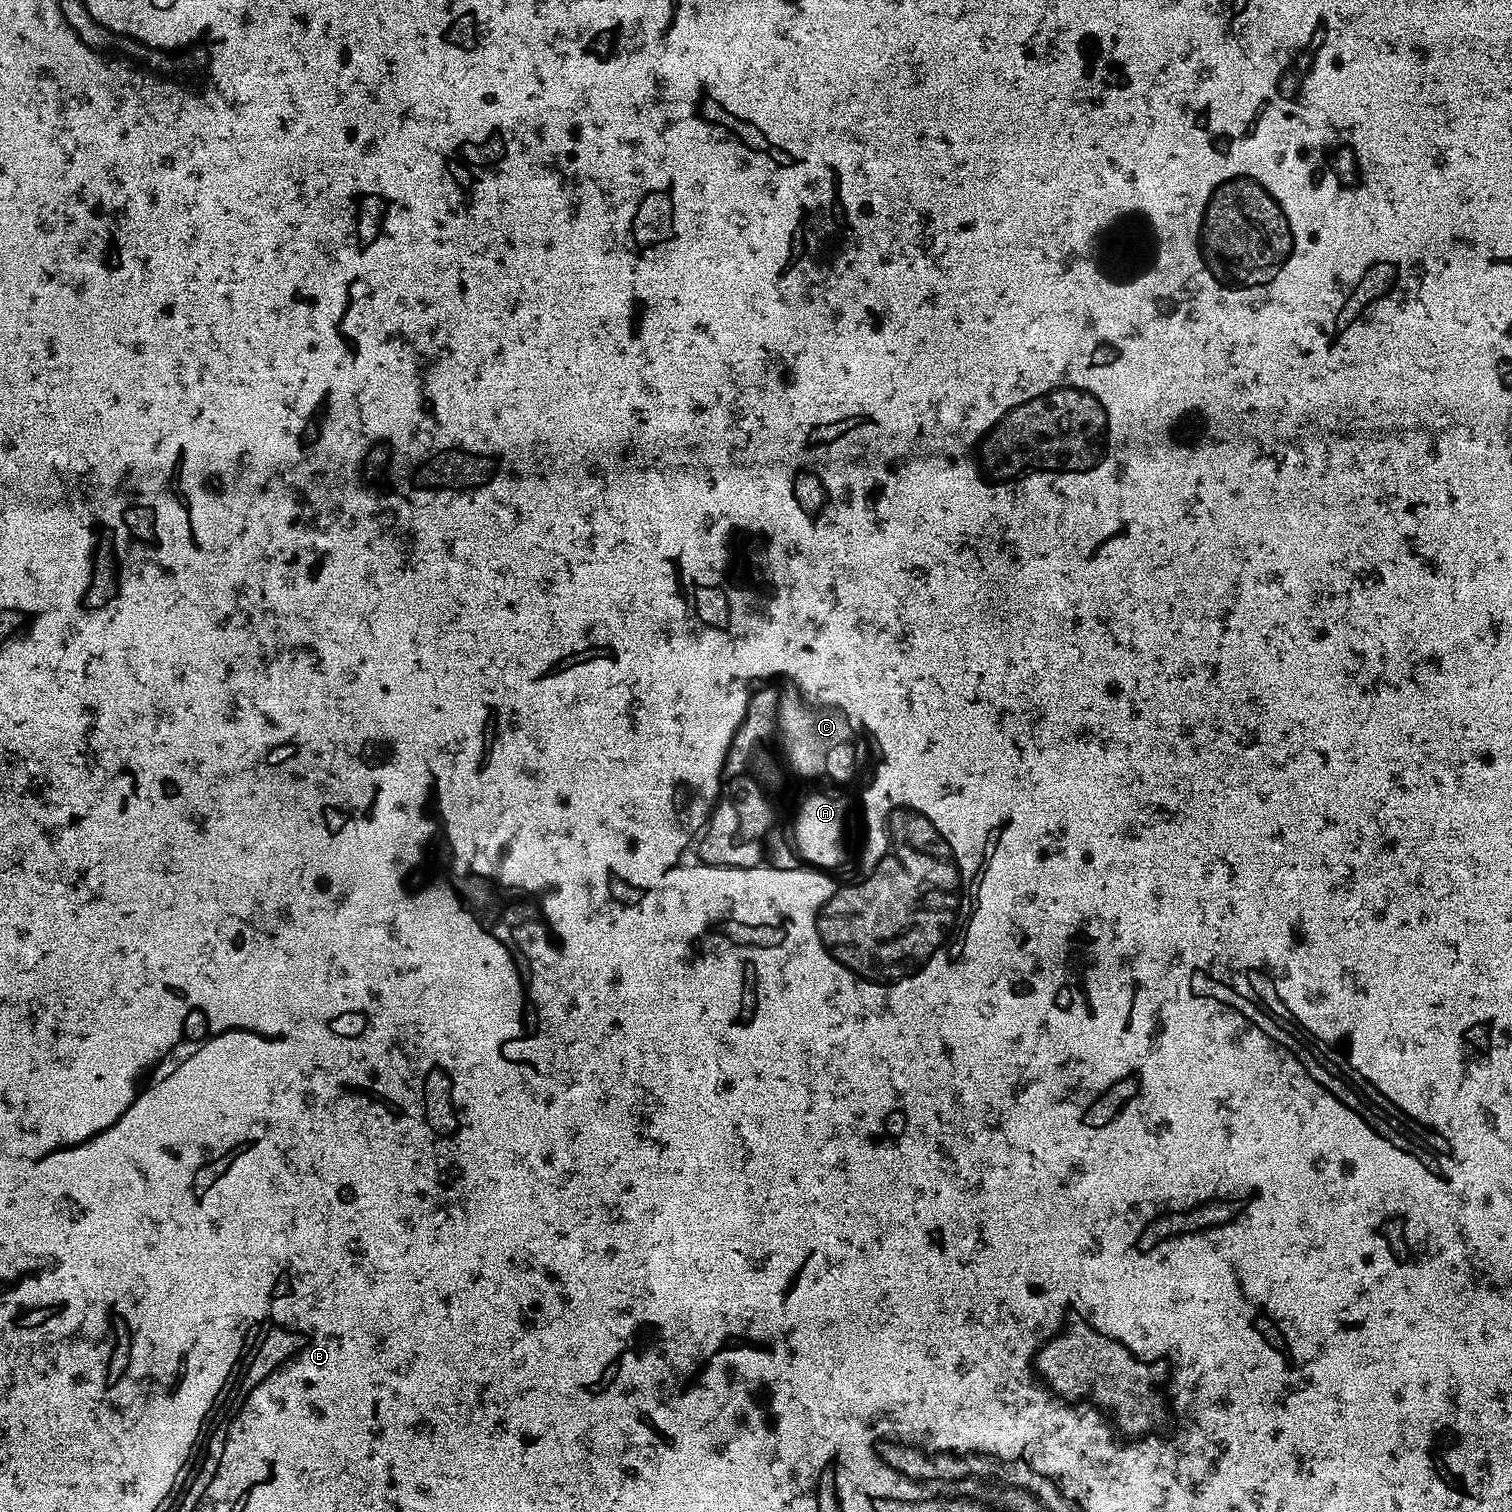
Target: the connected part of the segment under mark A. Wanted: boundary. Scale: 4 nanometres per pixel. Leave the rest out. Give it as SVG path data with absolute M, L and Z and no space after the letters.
M820 772L824 780L808 780L804 776L804 784L800 788L808 788L808 792L796 792L796 800L788 800L800 816L778 816L780 828L792 828L792 832L779 832L778 840L792 840L792 852L800 852L804 860L808 860L808 873L815 876L828 876L832 880L836 876L838 856L856 856L856 836L866 836L860 832L860 816L866 816L866 804L860 804L860 788L848 784L848 780L831 780L828 772Z

